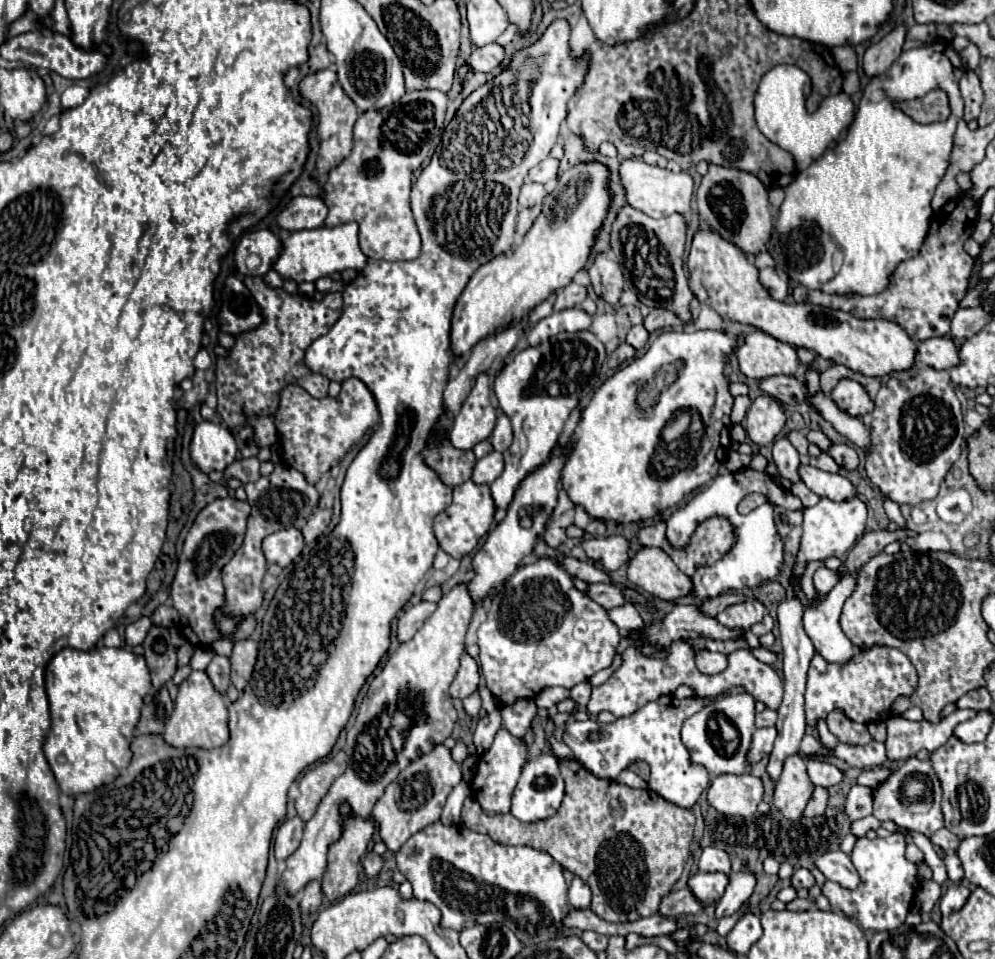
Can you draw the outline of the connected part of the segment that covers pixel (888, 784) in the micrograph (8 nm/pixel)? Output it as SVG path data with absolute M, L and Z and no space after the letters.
M908 758L876 792L874 792L874 816L878 820L892 820L900 828L910 828L932 836L936 830L944 828L944 814L940 808L942 788L940 780L932 768L932 762Z

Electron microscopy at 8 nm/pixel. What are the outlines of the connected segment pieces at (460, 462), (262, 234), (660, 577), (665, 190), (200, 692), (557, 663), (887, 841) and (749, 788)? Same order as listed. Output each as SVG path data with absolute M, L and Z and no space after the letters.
M444 440L440 446L430 446L424 454L428 466L440 474L444 484L458 486L472 478L476 464L472 450L456 450L448 440Z
M256 230L256 232L244 234L242 240L240 240L240 244L234 250L234 260L236 260L236 266L238 266L238 270L242 274L248 274L246 258L250 254L258 254L260 260L262 260L260 266L254 268L250 274L264 276L272 268L272 264L280 258L280 254L282 254L282 242L270 230Z
M642 548L628 564L628 580L664 602L674 602L694 590L692 580L660 548Z
M630 158L624 160L620 164L620 176L622 176L622 184L626 188L626 196L628 196L628 204L636 210L642 210L644 214L652 216L652 218L662 218L662 216L670 216L674 212L678 214L686 214L690 212L690 200L692 200L692 192L694 192L694 180L688 172L670 172L666 168L658 168L658 166L650 166L644 160L638 158Z
M192 672L180 686L174 702L174 712L164 728L164 740L170 746L192 748L218 748L228 742L228 706L224 694L220 694L206 672Z
M538 558L534 564L520 566L492 596L488 618L478 628L480 646L480 670L486 680L486 688L502 702L514 702L518 698L534 698L540 690L550 686L574 688L578 682L590 680L598 670L608 668L616 656L620 634L610 620L608 610L594 602L586 592L574 586L572 576L554 558Z
M900 832L890 834L888 838L858 838L852 850L852 864L860 874L860 884L854 890L842 888L838 882L826 880L822 894L828 898L834 912L844 912L852 918L862 930L888 932L904 924L908 910L916 898L918 890L918 868L906 858L906 838Z
M720 774L712 780L708 788L708 802L720 814L730 816L752 816L762 802L762 780L744 774Z

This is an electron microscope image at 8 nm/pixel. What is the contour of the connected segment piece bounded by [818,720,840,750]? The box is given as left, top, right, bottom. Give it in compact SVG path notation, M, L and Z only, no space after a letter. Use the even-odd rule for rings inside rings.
M824 720L818 722L818 734L820 734L820 740L822 740L824 748L828 748L828 750L834 750L834 748L840 744L840 740L828 730L828 726L826 726Z

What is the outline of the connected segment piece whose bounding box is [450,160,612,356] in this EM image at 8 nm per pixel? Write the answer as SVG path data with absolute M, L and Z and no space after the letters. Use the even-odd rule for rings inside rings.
M590 160L566 170L558 178L556 190L544 198L544 208L522 244L512 254L482 264L470 278L452 316L452 352L456 356L470 352L482 338L524 318L550 292L568 286L574 274L586 266L610 202L610 168L606 164Z

